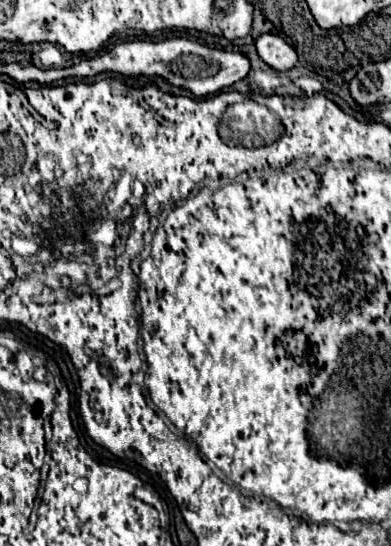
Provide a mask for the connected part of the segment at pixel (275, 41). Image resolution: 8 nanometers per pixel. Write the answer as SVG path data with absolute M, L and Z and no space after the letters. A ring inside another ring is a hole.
M263 34L255 40L255 48L259 58L271 66L277 72L285 72L291 70L297 64L297 54L295 50L281 40L281 36L273 36L273 34Z

